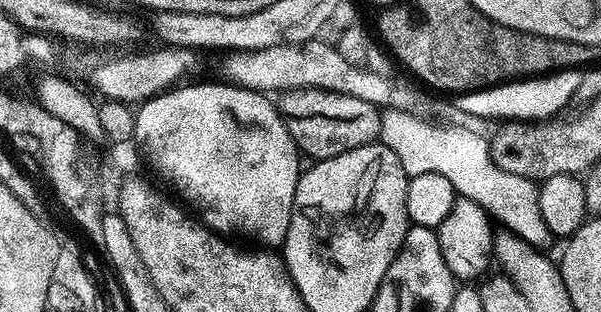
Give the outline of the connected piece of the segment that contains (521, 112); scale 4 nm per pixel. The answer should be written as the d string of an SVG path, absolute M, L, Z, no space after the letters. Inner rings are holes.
M578 68L551 72L547 77L504 82L482 91L458 94L455 98L457 110L477 119L494 121L538 121L546 120L560 113L573 100L579 87L583 85L585 73Z

